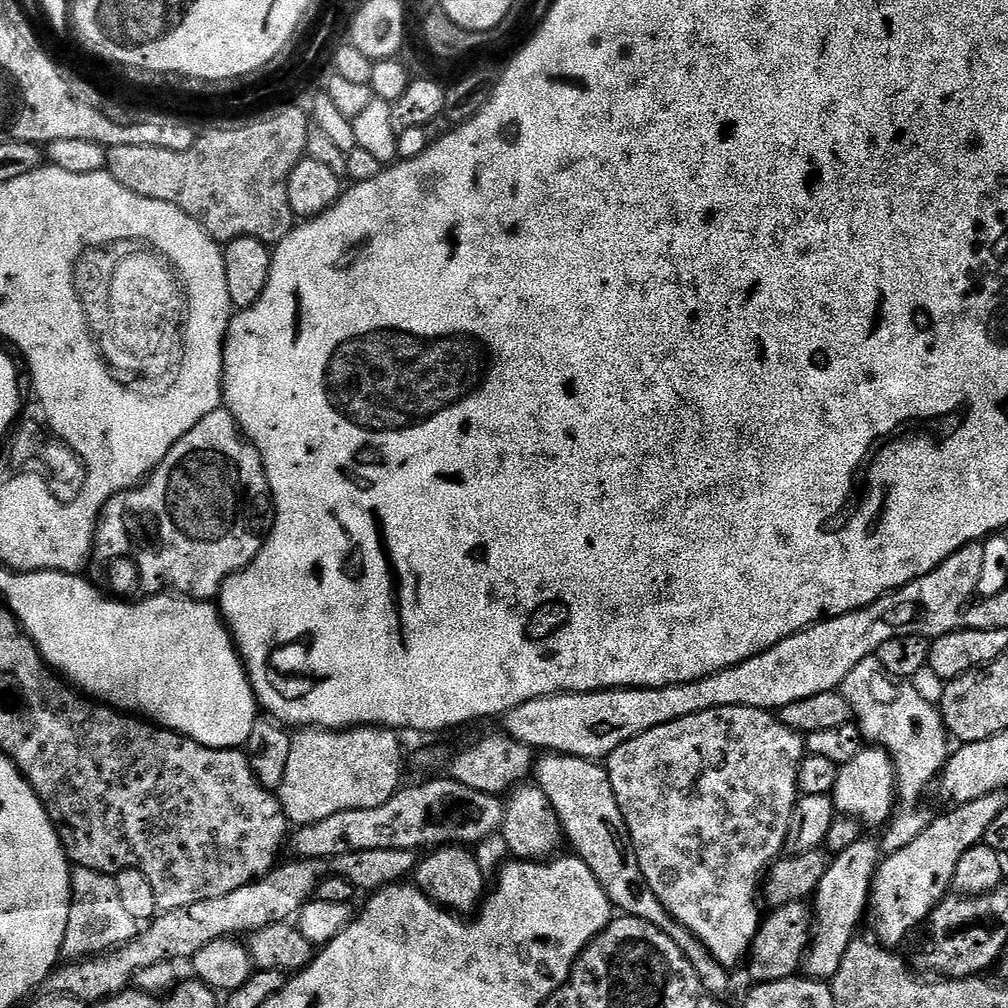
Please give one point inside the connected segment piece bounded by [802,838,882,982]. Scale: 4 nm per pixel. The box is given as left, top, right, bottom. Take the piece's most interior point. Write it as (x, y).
(841, 900)

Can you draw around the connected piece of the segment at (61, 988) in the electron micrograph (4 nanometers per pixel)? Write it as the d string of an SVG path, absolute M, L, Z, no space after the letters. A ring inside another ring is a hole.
M358 850L354 854L342 854L333 856L331 860L302 860L292 858L289 864L277 863L272 871L267 872L261 880L250 882L246 886L240 886L230 894L222 894L222 898L206 898L206 902L193 902L190 906L178 906L169 912L161 911L143 930L137 931L136 937L127 940L119 948L101 952L99 956L86 956L82 960L61 963L48 975L42 988L45 993L53 996L69 996L80 1000L85 1006L99 1005L102 1000L109 1000L120 992L129 991L128 984L137 979L142 970L150 970L150 966L167 964L169 962L191 961L202 946L210 946L215 940L227 940L240 938L245 934L251 934L262 930L271 924L282 924L299 917L300 912L313 899L318 886L323 880L329 879L335 874L339 879L350 882L361 893L375 894L382 888L389 888L392 884L407 881L415 873L418 863L417 853L413 850Z

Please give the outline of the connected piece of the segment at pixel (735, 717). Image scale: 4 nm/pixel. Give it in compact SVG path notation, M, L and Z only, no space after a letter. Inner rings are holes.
M738 706L714 707L705 712L690 714L686 718L678 718L674 722L666 722L662 726L654 726L654 730L646 730L638 734L630 742L618 746L606 757L606 767L610 786L614 786L614 798L618 798L618 810L622 810L622 818L626 818L626 830L630 830L630 842L634 842L634 854L638 854L638 866L642 866L642 874L646 874L646 882L650 882L650 890L658 894L658 902L666 906L666 910L686 931L697 936L710 950L713 958L723 968L735 969L736 963L743 961L752 947L762 923L762 911L756 899L762 896L762 881L766 873L784 852L784 840L788 836L788 820L796 809L798 799L798 766L806 755L806 742L803 736L790 730L779 717L767 708Z

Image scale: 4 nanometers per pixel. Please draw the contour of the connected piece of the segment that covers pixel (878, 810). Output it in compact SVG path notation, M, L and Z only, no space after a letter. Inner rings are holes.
M866 746L858 754L858 758L850 758L850 762L840 765L838 782L834 786L831 797L839 815L853 816L869 829L876 827L879 829L887 825L898 803L896 767L892 755L884 748Z

